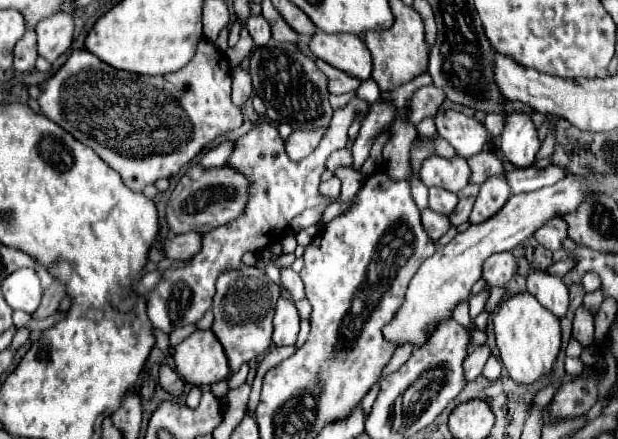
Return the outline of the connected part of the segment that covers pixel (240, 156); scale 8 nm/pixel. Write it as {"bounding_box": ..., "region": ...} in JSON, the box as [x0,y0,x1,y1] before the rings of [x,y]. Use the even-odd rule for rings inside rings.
{"bounding_box":[146,96,370,332],"region":[[[354,96],[344,108],[334,112],[330,126],[317,149],[300,162],[292,162],[286,156],[284,140],[280,138],[278,130],[270,126],[266,120],[262,120],[260,126],[236,140],[236,150],[228,164],[236,166],[238,170],[242,170],[242,174],[246,174],[252,180],[248,206],[240,218],[204,234],[202,252],[196,258],[192,258],[188,266],[178,270],[166,270],[162,282],[146,294],[148,318],[154,324],[154,328],[172,332],[174,324],[198,322],[204,316],[204,312],[212,306],[212,298],[216,294],[214,284],[224,270],[238,268],[242,264],[240,258],[246,250],[264,250],[272,242],[280,240],[294,216],[330,202],[330,198],[326,198],[320,192],[320,176],[326,170],[324,162],[332,154],[332,150],[346,147],[349,127],[354,124],[358,114],[366,114],[368,110],[370,104]]]}

